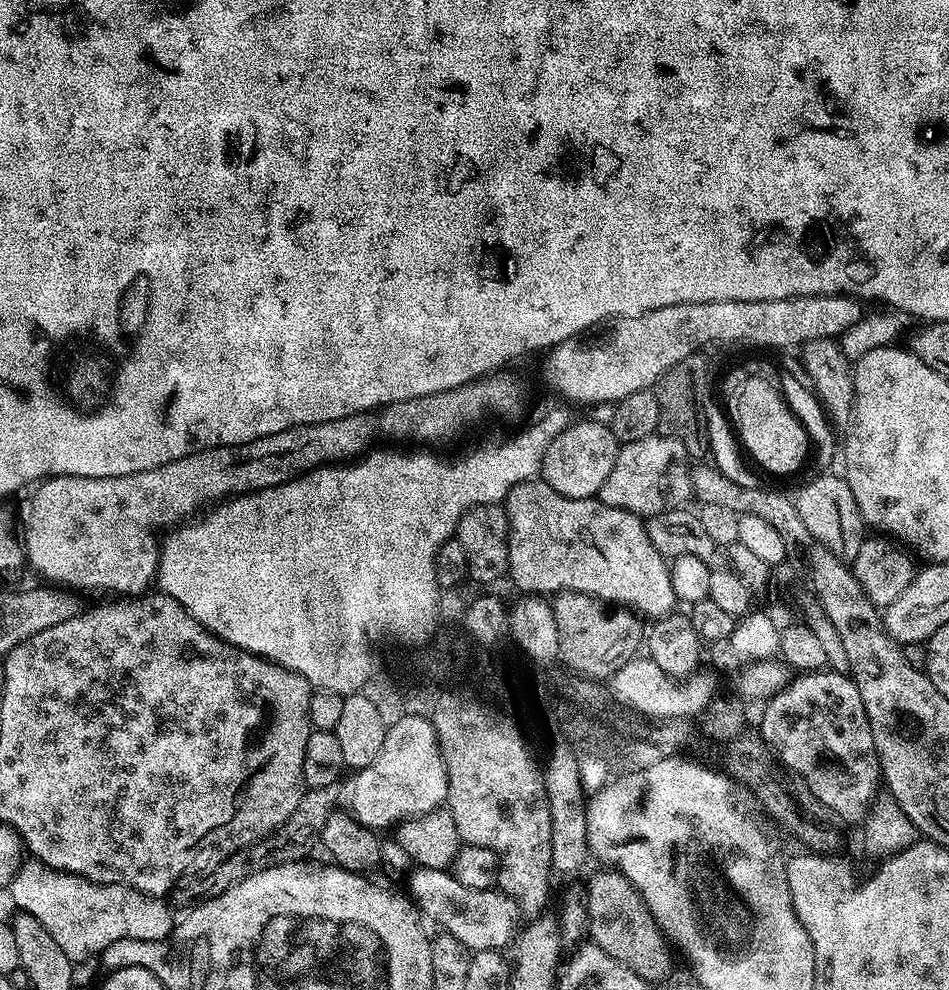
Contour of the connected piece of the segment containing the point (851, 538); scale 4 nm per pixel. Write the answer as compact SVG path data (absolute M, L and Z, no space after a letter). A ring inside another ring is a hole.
M843 475L814 477L800 493L795 493L794 503L798 514L802 514L806 530L814 534L817 542L826 546L826 550L833 552L839 560L852 562L855 559L866 537L866 525Z

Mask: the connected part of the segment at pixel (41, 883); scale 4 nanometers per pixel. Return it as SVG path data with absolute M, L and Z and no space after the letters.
M35 858L25 859L18 874L14 874L10 895L19 911L38 918L38 922L46 926L50 938L62 946L62 954L73 962L88 960L91 956L99 957L106 946L114 946L114 942L119 940L168 940L174 927L167 899L139 892L125 884L95 884L81 876L59 872L57 868L46 866Z

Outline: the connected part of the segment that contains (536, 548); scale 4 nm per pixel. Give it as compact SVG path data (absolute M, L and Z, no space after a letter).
M543 478L514 486L506 507L510 550L507 579L520 594L548 598L558 592L581 592L644 618L673 615L672 607L677 607L678 601L674 586L670 586L669 561L654 550L641 517L606 506L599 498L566 498Z

